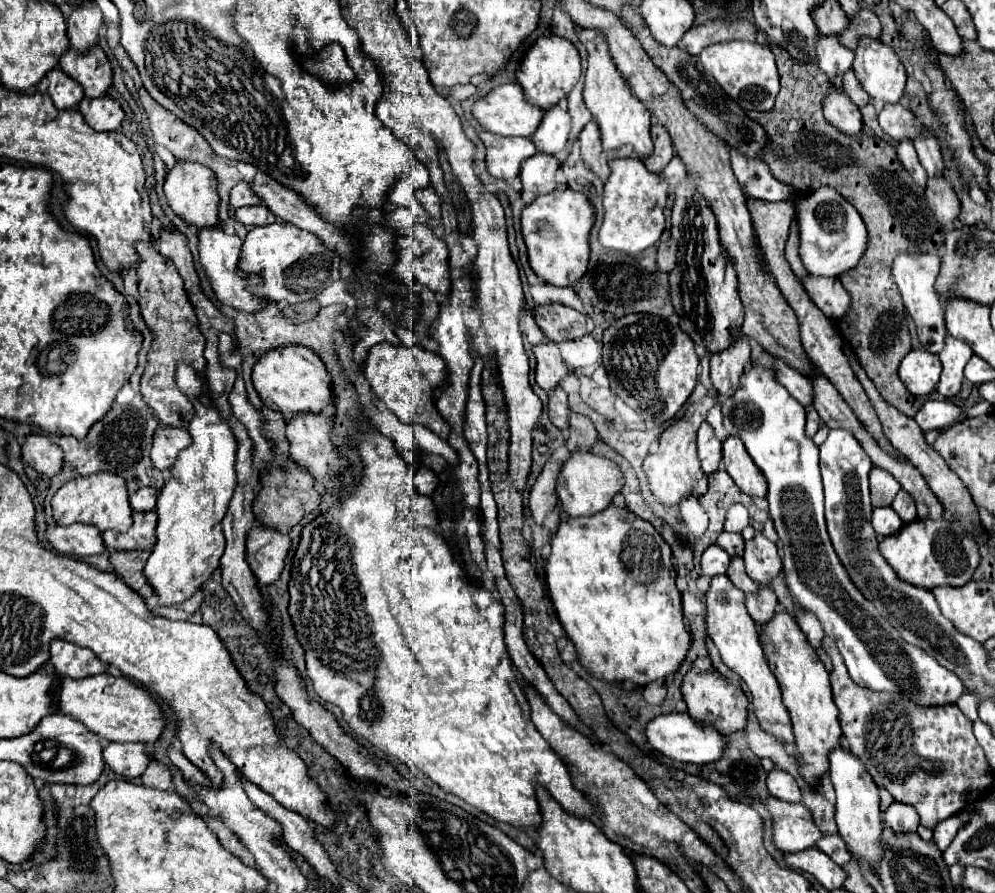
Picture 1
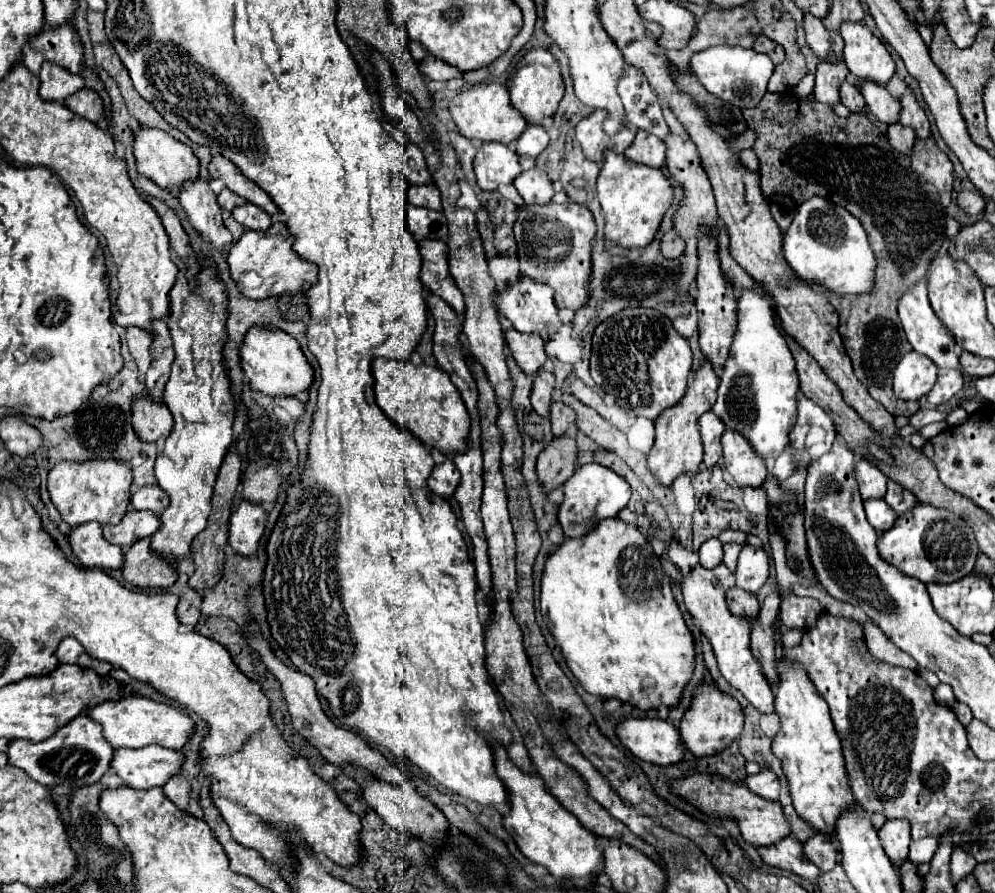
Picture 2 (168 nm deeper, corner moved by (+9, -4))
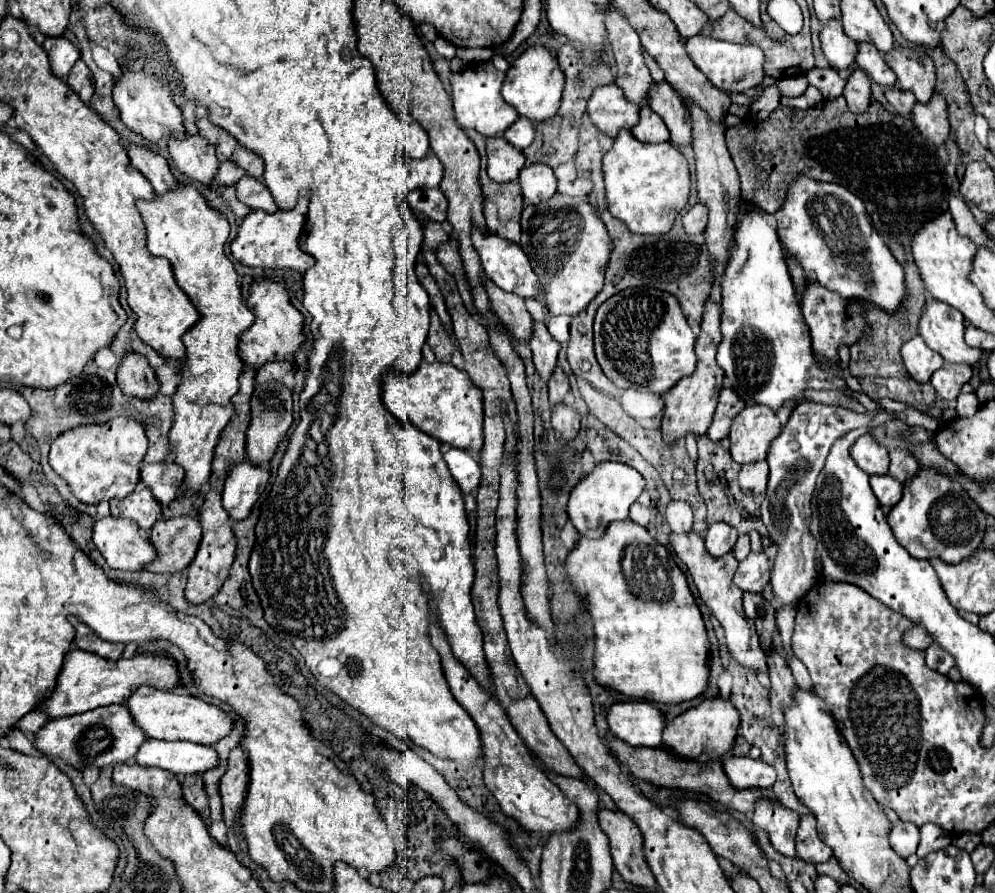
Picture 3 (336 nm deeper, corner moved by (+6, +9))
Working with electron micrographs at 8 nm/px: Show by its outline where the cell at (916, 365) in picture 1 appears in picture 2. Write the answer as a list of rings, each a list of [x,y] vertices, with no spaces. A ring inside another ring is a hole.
[[[911,350],[895,368],[893,392],[901,400],[919,400],[933,388],[935,378],[937,366],[929,358]]]

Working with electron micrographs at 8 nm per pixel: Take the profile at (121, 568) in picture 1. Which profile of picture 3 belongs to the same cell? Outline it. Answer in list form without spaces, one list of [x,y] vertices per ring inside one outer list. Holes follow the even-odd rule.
[[[182,515],[164,521],[156,521],[152,527],[152,545],[158,557],[152,565],[146,565],[152,573],[180,573],[196,557],[202,529],[196,515]]]

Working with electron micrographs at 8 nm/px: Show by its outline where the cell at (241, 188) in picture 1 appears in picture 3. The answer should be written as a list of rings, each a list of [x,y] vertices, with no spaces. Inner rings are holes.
[[[222,161],[220,169],[214,175],[214,183],[220,187],[226,187],[230,183],[236,183],[242,175],[244,175],[244,171],[234,161]]]

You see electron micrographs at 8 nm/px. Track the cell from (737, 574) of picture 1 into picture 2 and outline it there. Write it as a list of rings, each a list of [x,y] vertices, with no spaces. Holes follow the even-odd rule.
[[[733,586],[727,590],[727,604],[729,604],[729,610],[733,610],[733,614],[741,614],[747,618],[757,616],[759,612],[757,596],[751,592],[745,592],[739,586]]]

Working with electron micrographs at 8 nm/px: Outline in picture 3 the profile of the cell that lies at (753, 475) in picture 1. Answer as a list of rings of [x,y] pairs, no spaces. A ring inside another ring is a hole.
[[[748,405],[732,423],[730,453],[736,463],[764,461],[768,445],[778,437],[782,425],[766,405]]]

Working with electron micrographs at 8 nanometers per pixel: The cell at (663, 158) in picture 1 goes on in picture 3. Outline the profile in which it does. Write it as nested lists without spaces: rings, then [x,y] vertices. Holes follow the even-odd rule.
[[[650,107],[640,109],[640,121],[632,127],[632,133],[638,141],[646,141],[646,143],[670,141],[668,127],[664,125],[662,117],[658,113],[654,113]]]

